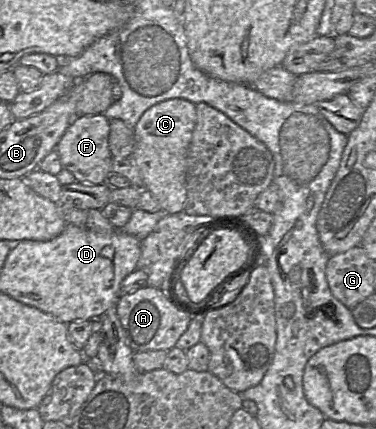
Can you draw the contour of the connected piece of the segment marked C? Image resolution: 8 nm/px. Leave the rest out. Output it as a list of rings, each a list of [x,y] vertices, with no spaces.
[[[173,98],[147,109],[134,128],[132,158],[141,171],[144,188],[157,199],[161,212],[175,214],[184,211],[187,199],[186,158],[196,122],[196,105],[182,98]]]

